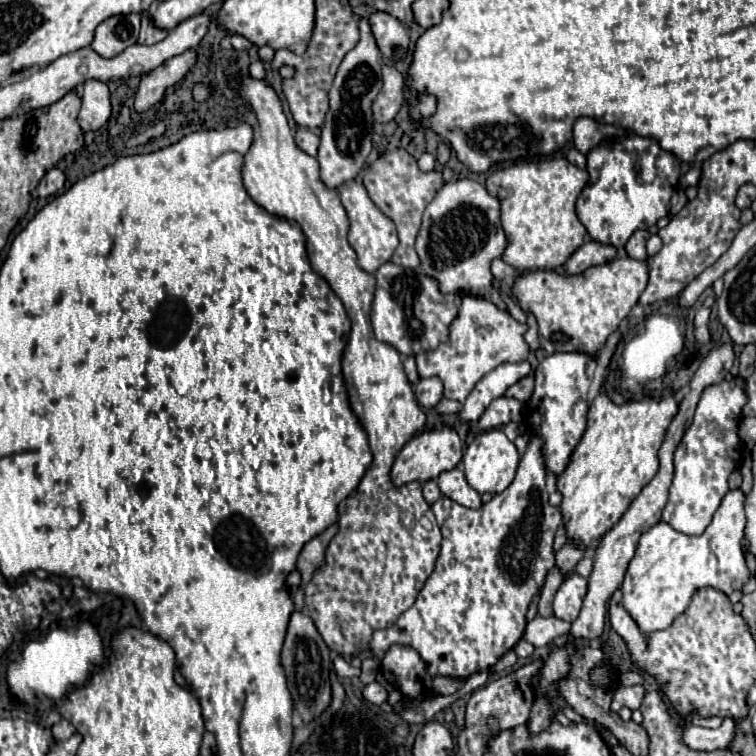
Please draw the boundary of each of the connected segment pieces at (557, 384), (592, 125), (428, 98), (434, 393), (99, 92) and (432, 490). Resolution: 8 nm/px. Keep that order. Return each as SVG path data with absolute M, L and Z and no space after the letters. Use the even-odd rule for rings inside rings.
M553 353L553 355L545 357L539 363L539 367L535 369L535 391L527 403L527 423L537 427L539 435L543 437L545 467L553 473L561 473L567 467L573 449L577 447L579 439L585 433L585 427L587 427L587 391L589 391L591 379L593 379L595 365L597 365L597 359L589 357L587 353Z
M581 117L573 127L573 143L575 147L587 155L589 149L595 149L605 137L625 137L625 129L615 125L601 125L589 117Z
M423 95L423 97L419 97L417 109L419 109L419 113L421 113L423 117L429 117L429 115L435 113L435 105L437 105L437 101L435 101L433 95Z
M439 377L421 379L415 385L415 395L417 395L417 401L421 403L421 407L425 407L425 409L435 407L443 399L443 383L441 383L441 379Z
M89 79L85 81L83 89L83 103L79 111L79 125L83 131L97 131L101 129L111 115L109 103L109 89L105 83Z
M429 479L429 481L423 483L423 497L425 497L425 501L427 501L429 505L433 505L433 503L441 497L441 491L439 491L435 479Z

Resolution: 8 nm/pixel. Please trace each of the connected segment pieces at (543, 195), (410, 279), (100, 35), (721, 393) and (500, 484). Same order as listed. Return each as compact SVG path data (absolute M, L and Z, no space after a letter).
M549 157L531 163L517 163L509 169L495 171L487 177L487 189L491 195L503 201L503 231L507 235L507 249L503 253L503 261L515 267L519 273L527 269L557 269L563 267L565 261L583 245L587 229L577 219L575 201L581 189L587 185L587 171L581 171L577 165L569 163L565 157Z
M391 261L377 269L375 279L377 289L371 309L371 325L381 343L393 345L403 355L417 355L421 351L433 351L439 343L449 341L449 325L457 317L463 293L443 295L437 281L425 277L421 269L405 269Z
M115 15L97 25L91 49L101 57L115 57L137 43L141 15Z
M739 375L731 381L721 381L703 389L693 423L675 449L675 477L669 491L669 503L663 509L663 521L673 529L687 535L701 535L711 523L713 513L729 491L727 479L741 461L741 439L737 429L745 403L745 379Z
M489 429L489 431L477 435L469 443L469 447L463 455L463 471L465 471L467 483L479 493L493 493L495 495L495 493L505 491L515 477L517 463L519 463L517 447L513 445L513 441L507 439L507 435L501 429Z

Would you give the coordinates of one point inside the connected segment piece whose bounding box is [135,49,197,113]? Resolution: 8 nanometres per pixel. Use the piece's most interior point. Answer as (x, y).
(152, 88)

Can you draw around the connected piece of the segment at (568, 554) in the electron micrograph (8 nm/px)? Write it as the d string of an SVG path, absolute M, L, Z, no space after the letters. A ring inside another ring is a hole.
M567 541L567 543L561 547L561 551L555 555L555 565L561 569L561 573L571 575L571 573L575 573L575 567L577 567L577 563L581 561L583 551L585 551L585 549L575 547L571 541Z

